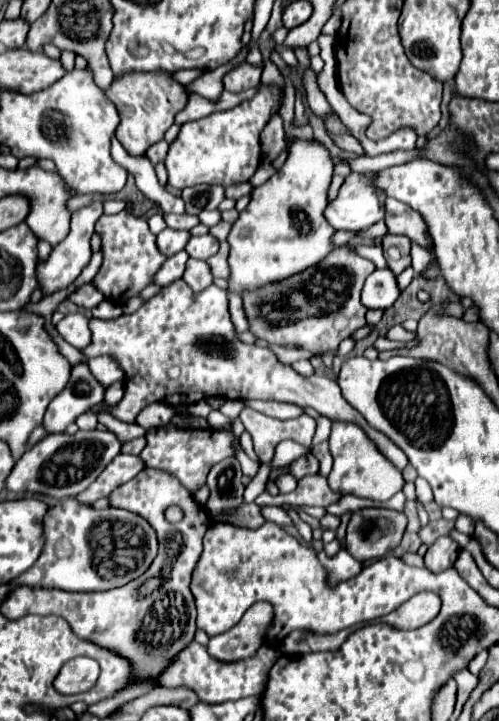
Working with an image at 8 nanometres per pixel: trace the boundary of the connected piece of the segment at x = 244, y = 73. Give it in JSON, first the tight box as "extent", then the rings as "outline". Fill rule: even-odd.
{"extent":[224,61,262,93],"outline":[[[242,61],[238,67],[234,67],[224,75],[224,89],[232,93],[240,93],[244,89],[258,87],[260,75],[262,75],[260,65],[250,65],[248,61]]]}

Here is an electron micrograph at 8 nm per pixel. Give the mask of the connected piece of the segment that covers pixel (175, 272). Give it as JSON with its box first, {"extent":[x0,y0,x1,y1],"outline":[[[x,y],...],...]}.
{"extent":[154,251,188,287],"outline":[[[180,251],[180,253],[172,255],[172,257],[162,265],[162,269],[156,273],[156,279],[154,279],[156,285],[166,287],[166,285],[174,283],[176,279],[180,279],[182,273],[184,273],[186,261],[188,261],[188,253],[186,253],[186,251]]]}

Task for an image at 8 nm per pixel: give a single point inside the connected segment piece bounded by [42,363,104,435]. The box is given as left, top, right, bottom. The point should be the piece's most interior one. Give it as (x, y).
(83, 392)

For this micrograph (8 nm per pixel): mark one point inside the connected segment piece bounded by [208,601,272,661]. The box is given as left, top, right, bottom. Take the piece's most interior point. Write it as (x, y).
(242, 640)

